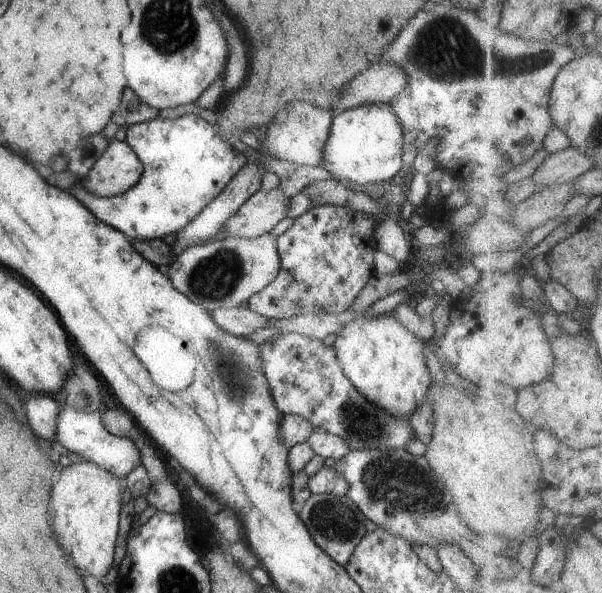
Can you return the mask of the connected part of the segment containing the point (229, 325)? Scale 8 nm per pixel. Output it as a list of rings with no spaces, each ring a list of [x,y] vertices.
[[[236,305],[233,308],[215,309],[210,313],[213,320],[223,330],[240,337],[249,336],[257,328],[267,327],[270,321],[265,315],[252,311],[249,307],[244,308],[241,305]]]

